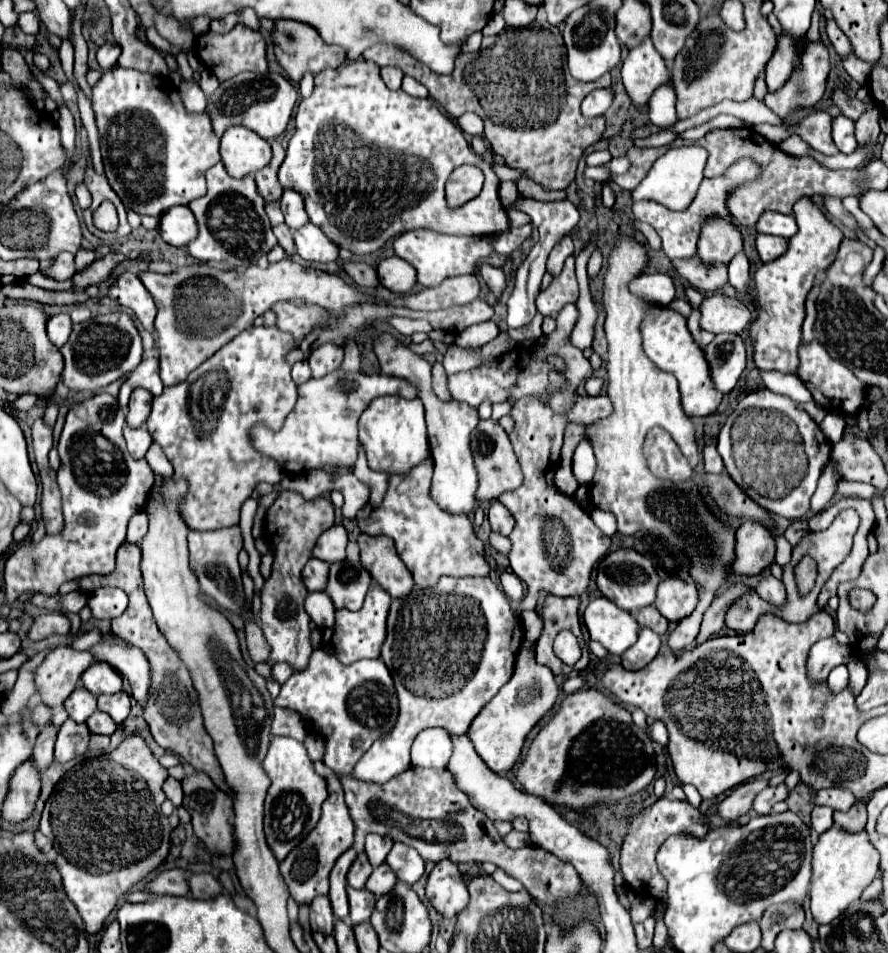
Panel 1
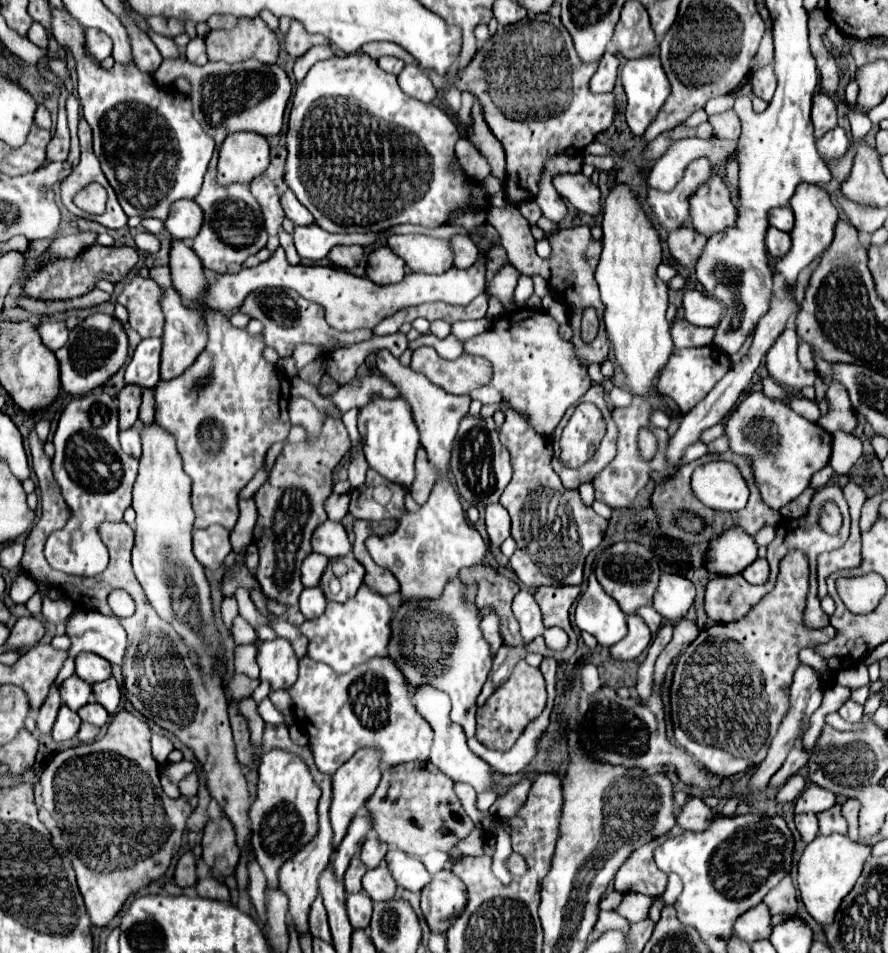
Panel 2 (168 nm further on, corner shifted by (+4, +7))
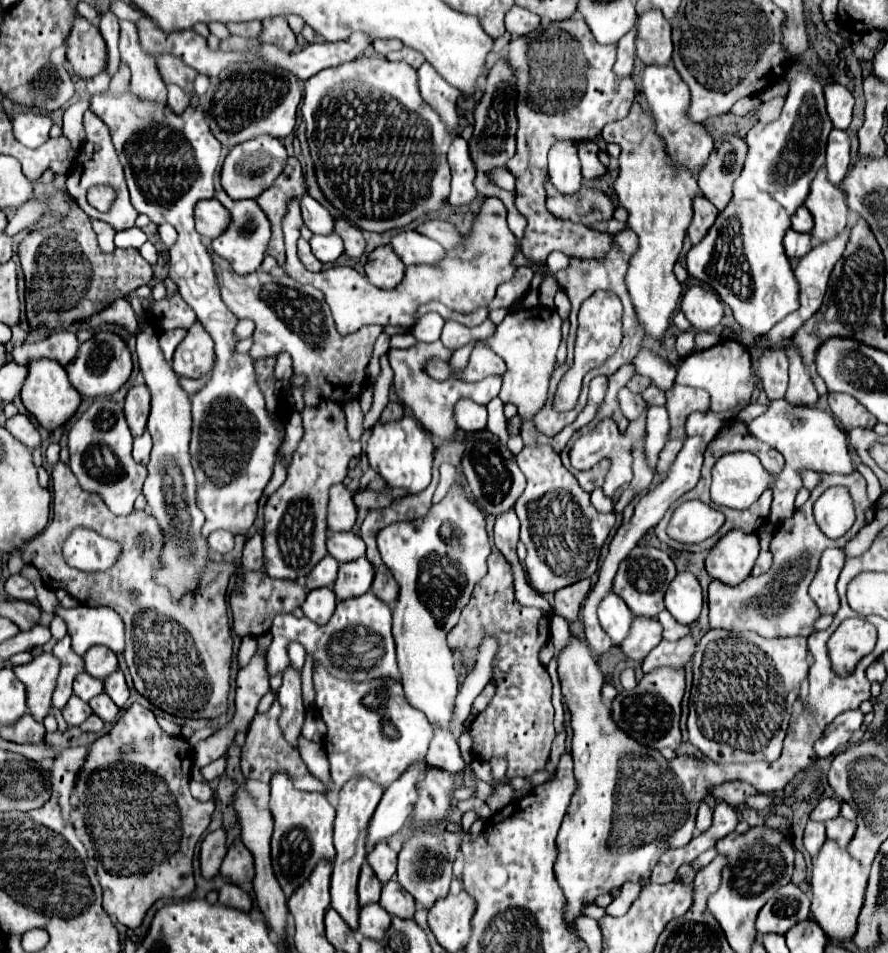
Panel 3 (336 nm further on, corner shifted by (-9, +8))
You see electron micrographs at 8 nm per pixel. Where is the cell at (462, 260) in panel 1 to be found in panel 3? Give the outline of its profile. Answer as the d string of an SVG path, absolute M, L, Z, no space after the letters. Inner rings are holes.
M413 229L397 233L391 239L391 245L393 245L395 253L403 259L405 265L417 265L417 263L435 265L441 259L445 259L445 249L437 241L417 233Z

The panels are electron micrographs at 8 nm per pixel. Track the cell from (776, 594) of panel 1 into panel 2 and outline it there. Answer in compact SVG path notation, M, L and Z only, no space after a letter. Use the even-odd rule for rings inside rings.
M758 558L756 562L752 562L744 572L744 580L750 582L750 584L764 584L768 580L768 574L770 574L770 568L768 568L768 562L766 558Z

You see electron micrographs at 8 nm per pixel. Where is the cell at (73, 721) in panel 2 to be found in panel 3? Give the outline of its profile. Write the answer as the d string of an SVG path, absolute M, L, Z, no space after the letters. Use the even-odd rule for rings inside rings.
M73 695L73 697L69 699L65 711L63 711L63 719L67 721L69 727L79 727L91 713L93 713L91 707L89 707L85 701L81 701L81 699L77 699L77 697Z

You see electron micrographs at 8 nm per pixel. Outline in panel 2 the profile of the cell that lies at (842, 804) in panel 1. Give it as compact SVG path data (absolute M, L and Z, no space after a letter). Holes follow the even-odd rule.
M812 784L808 786L800 798L796 800L796 814L808 814L808 812L824 812L836 804L836 796L828 790L822 790L820 786Z

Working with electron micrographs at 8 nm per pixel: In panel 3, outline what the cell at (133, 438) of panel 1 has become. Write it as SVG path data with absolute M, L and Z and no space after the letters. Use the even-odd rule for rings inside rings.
M145 431L143 435L135 437L135 441L133 441L133 459L137 463L147 465L149 463L149 453L151 453L151 435Z

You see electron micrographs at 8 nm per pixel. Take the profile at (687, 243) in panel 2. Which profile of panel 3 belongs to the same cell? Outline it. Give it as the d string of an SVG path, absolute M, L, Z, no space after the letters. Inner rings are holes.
M697 197L693 201L693 221L687 229L687 235L693 245L697 245L707 235L709 227L715 223L717 215L719 215L719 211L705 197Z

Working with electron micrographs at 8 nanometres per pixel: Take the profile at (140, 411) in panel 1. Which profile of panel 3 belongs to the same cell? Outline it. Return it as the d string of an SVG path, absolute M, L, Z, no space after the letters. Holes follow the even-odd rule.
M133 385L125 397L125 419L133 437L145 431L147 417L149 417L149 389L145 385Z

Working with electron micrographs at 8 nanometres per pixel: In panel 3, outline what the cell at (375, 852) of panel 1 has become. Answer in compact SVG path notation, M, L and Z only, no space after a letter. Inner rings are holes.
M377 843L375 849L369 853L367 857L369 865L373 867L377 879L381 883L387 883L393 875L395 875L395 867L397 867L397 853L387 845L387 843Z

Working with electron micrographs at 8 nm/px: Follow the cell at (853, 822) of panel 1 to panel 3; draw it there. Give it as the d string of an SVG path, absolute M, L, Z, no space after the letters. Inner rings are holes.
M843 815L829 819L825 827L827 827L827 839L835 839L837 843L841 843L841 847L847 847L855 835L855 823L847 821Z

